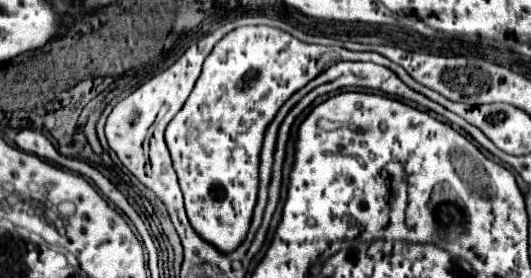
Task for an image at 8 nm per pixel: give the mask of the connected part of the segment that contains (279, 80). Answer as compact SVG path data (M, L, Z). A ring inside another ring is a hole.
M279 25L275 27L244 26L227 33L213 47L207 61L203 63L203 73L195 83L191 97L185 101L183 109L171 119L165 129L165 141L173 159L173 169L179 177L191 227L203 241L211 243L221 253L233 253L247 237L253 209L257 203L259 153L263 147L265 129L275 119L281 105L295 91L305 87L311 79L315 79L339 61L339 49L321 47L321 35L317 35L317 43L314 43L319 45L309 45L309 41L303 41L303 35L295 39L293 35L285 33L287 29Z

